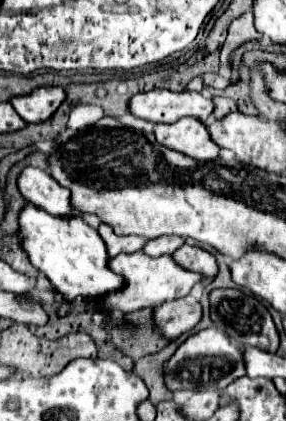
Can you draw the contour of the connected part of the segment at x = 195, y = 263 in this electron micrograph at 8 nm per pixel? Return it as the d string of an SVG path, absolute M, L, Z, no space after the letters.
M185 243L185 247L181 247L179 251L175 251L171 257L173 257L173 261L175 261L179 267L183 267L183 269L187 269L187 271L201 273L201 275L207 277L207 279L215 277L215 273L217 273L215 257L213 257L211 253L199 249L199 247L193 247L193 245L187 245L187 243Z

